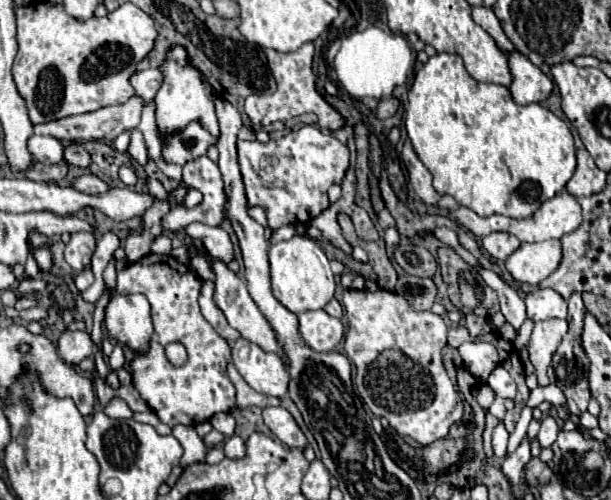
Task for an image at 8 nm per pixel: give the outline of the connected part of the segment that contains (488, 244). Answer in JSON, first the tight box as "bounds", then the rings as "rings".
{"bounds":[482,232,520,262],"rings":[[[494,232],[494,234],[488,234],[482,240],[482,244],[484,244],[484,250],[492,258],[504,262],[520,246],[520,240],[516,236],[512,236],[512,234],[508,234],[508,232]]]}

